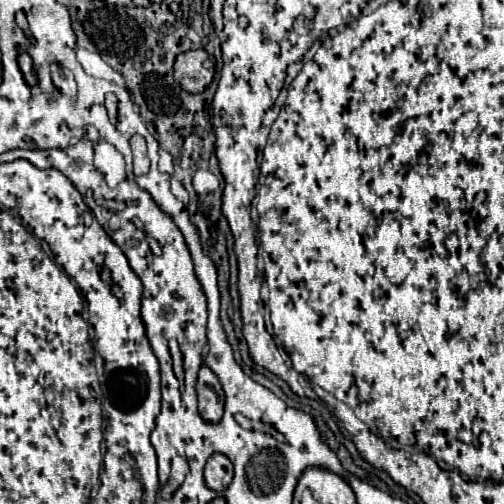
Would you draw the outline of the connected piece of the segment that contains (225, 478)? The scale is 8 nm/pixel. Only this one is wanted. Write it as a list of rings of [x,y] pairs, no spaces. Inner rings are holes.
[[[221,453],[211,455],[205,465],[207,487],[213,491],[221,491],[231,483],[231,479],[233,479],[233,463]]]

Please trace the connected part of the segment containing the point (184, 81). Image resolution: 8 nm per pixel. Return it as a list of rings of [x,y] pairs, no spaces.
[[[187,51],[175,59],[175,79],[189,93],[201,93],[213,81],[213,59],[207,51]]]

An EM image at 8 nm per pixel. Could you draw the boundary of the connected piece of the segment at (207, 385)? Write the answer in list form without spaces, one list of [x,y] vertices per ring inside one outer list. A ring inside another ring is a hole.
[[[209,367],[199,369],[199,381],[197,381],[197,395],[199,395],[199,413],[205,421],[217,423],[223,415],[223,387],[217,379],[217,375]]]

